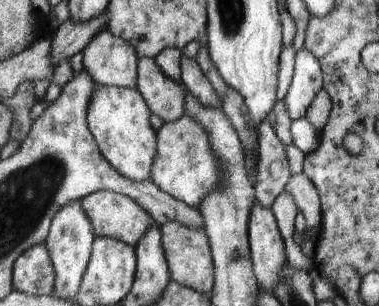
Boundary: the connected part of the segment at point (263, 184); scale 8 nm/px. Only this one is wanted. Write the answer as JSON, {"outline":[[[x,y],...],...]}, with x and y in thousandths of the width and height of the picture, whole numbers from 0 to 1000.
{"outline":[[[702,392],[683,405],[675,444],[683,516],[668,621],[678,660],[712,683],[720,654],[747,627],[770,572],[755,513],[757,480],[736,461],[715,405]]]}

